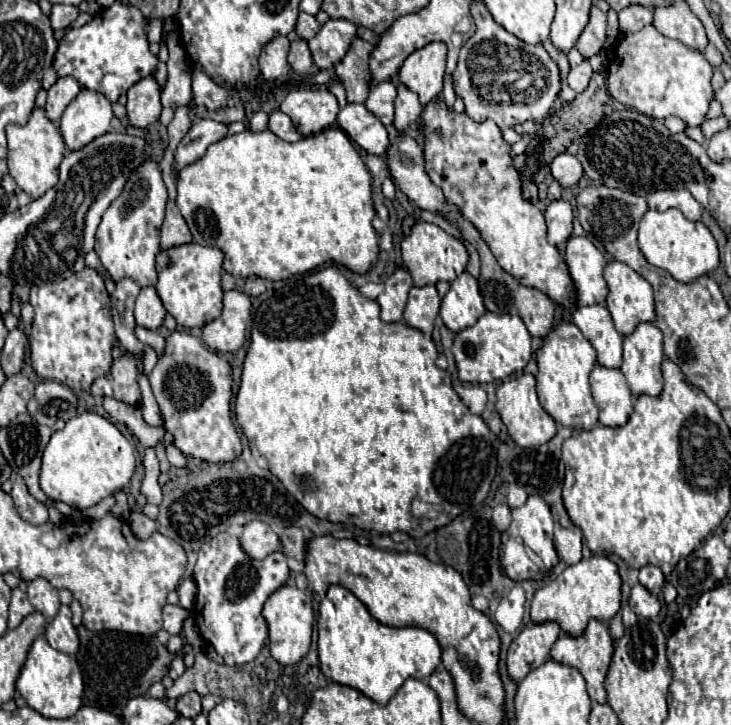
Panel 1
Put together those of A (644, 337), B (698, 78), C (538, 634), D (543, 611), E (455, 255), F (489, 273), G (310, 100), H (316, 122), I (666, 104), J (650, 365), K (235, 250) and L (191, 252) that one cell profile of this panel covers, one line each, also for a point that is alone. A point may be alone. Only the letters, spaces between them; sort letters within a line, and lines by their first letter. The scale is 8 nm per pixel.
A J
B I
C
D
E
F
G H
K
L

